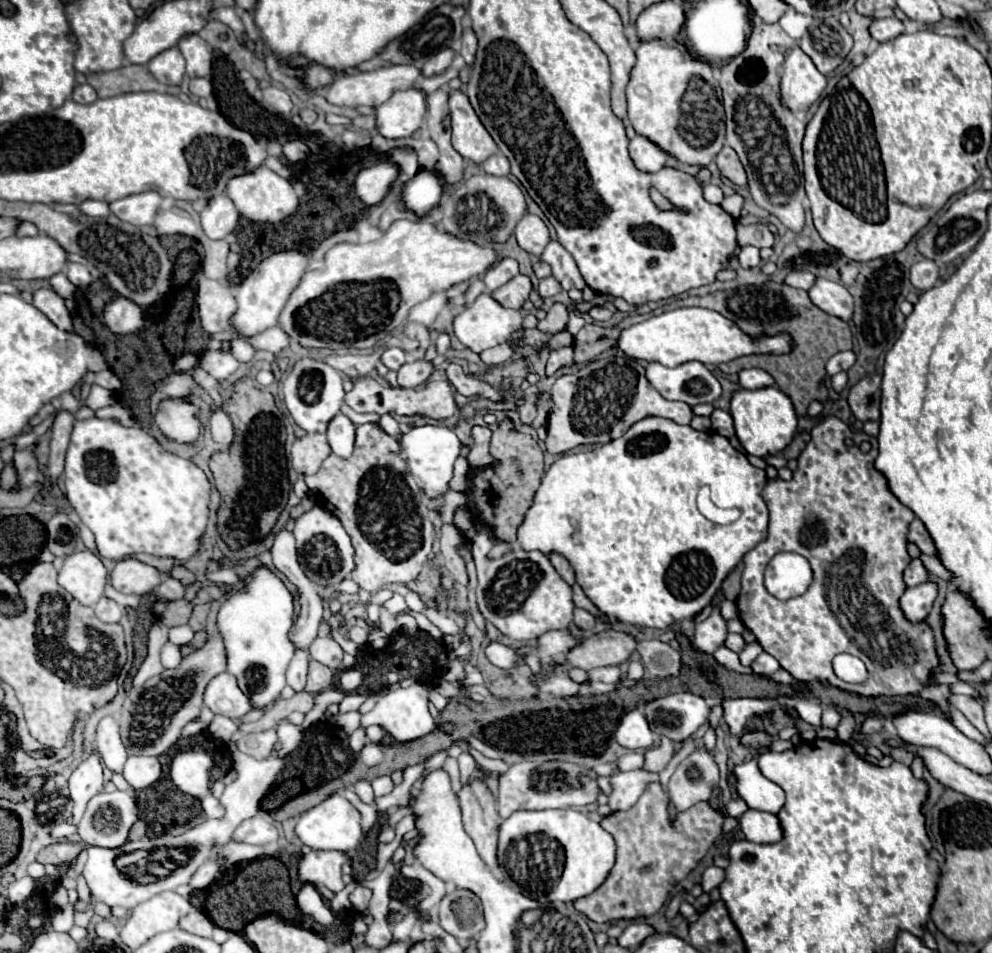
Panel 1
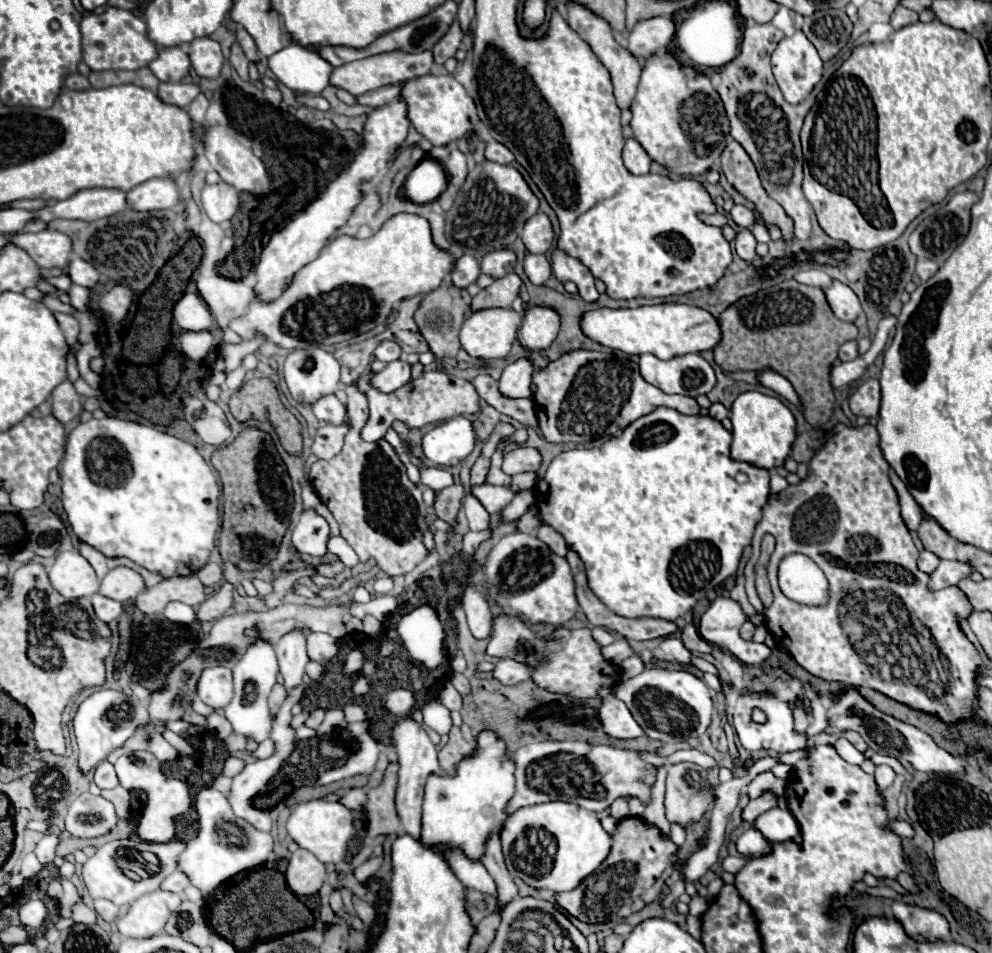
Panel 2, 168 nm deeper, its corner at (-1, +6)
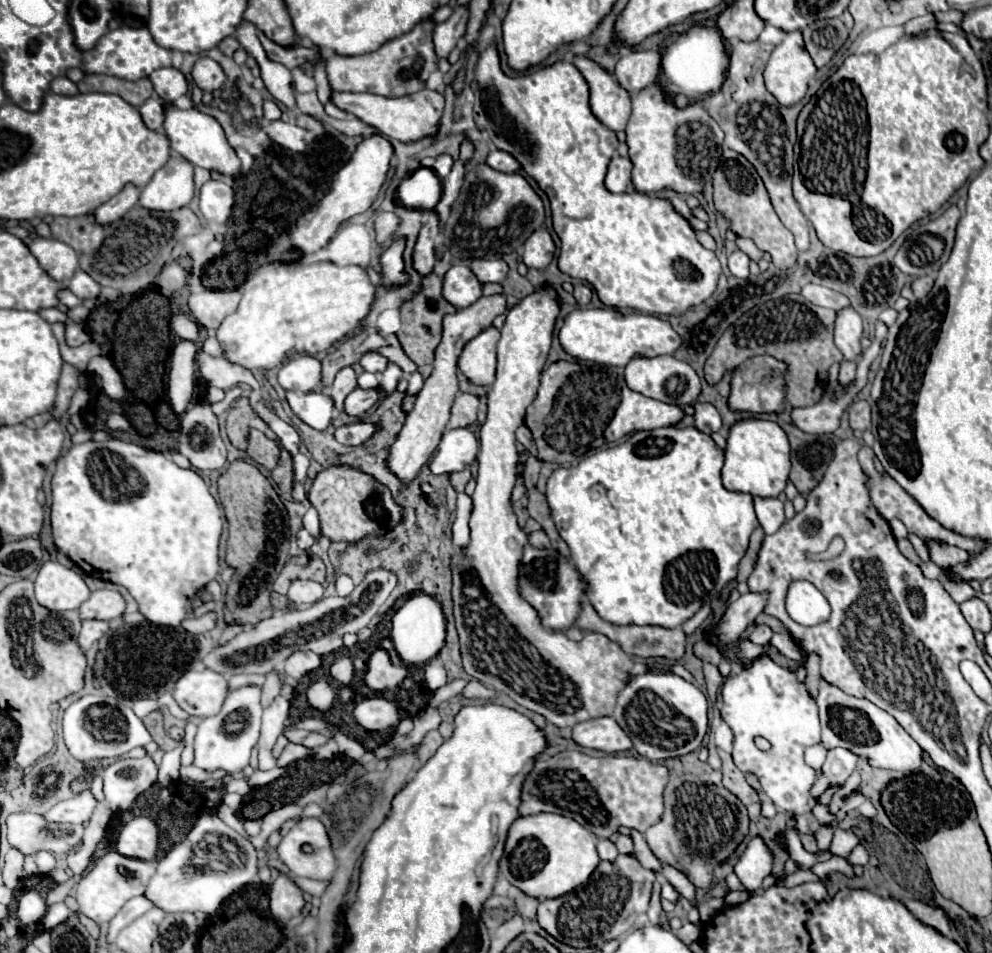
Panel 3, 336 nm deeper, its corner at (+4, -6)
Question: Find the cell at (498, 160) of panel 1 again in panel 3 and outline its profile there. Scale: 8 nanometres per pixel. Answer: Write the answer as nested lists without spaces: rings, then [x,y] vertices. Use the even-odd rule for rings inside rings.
[[[492,150],[492,152],[488,154],[488,158],[486,158],[486,164],[488,164],[490,168],[498,170],[498,172],[516,172],[516,170],[520,168],[518,162],[516,162],[510,154],[506,154],[506,152],[502,152],[502,150]]]

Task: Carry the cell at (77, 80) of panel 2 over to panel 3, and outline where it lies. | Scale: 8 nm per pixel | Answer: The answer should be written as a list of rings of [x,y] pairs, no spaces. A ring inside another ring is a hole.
[[[54,78],[50,88],[52,88],[52,92],[58,92],[62,96],[76,96],[78,94],[76,84],[72,80],[68,80],[68,78]]]

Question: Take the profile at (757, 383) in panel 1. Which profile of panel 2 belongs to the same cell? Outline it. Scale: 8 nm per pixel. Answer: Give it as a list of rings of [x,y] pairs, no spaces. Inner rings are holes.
[[[763,370],[763,372],[759,372],[759,380],[761,380],[763,386],[775,390],[777,394],[781,394],[785,400],[789,400],[793,406],[797,406],[797,408],[803,412],[803,404],[801,404],[799,396],[797,396],[797,392],[793,390],[793,386],[791,386],[789,380],[785,380],[783,376],[779,376],[779,374],[773,372],[773,370]]]

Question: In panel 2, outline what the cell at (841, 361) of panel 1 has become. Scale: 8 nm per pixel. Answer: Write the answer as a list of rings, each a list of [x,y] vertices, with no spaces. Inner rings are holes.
[[[845,342],[841,348],[839,348],[839,360],[841,362],[849,362],[849,360],[855,360],[859,356],[859,350],[857,350],[857,342]]]

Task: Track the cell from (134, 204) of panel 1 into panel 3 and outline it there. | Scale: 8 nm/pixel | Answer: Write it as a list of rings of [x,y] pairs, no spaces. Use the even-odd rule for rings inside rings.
[[[172,158],[152,176],[152,180],[156,180],[156,184],[148,184],[140,192],[138,204],[142,208],[172,212],[190,204],[194,196],[192,164],[184,158]]]

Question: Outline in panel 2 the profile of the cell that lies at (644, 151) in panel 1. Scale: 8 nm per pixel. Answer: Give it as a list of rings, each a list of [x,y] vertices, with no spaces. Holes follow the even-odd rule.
[[[629,138],[623,148],[623,164],[631,174],[647,174],[651,158],[635,138]]]

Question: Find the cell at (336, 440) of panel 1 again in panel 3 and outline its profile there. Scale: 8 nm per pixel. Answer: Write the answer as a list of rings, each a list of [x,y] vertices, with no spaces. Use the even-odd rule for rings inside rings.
[[[286,392],[286,398],[294,414],[308,426],[316,430],[326,430],[330,426],[334,404],[322,392],[310,392],[306,396],[302,396],[300,392]]]

